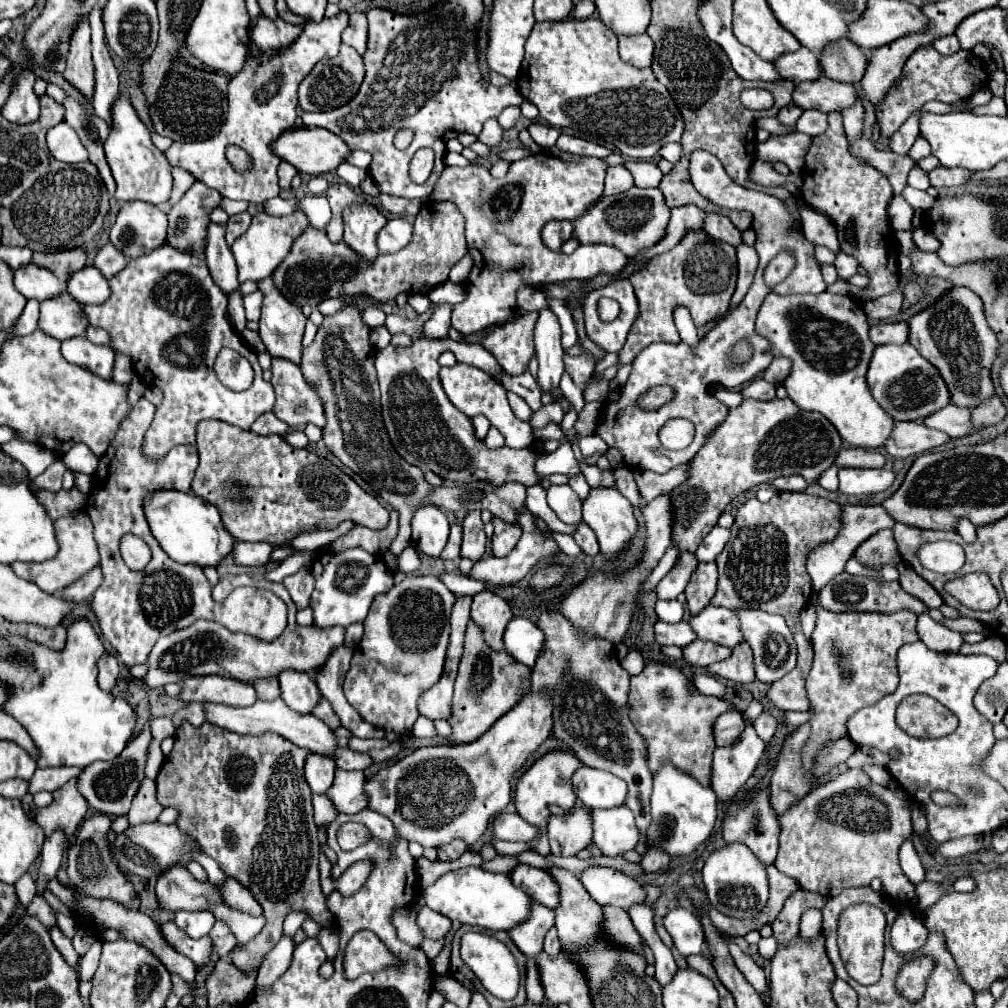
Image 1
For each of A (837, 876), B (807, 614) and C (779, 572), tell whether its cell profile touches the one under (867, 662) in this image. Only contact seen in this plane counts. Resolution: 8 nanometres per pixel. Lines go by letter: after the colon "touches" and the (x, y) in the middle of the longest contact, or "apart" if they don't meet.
A: touches (798, 801)
B: touches (815, 622)
C: touches (808, 672)

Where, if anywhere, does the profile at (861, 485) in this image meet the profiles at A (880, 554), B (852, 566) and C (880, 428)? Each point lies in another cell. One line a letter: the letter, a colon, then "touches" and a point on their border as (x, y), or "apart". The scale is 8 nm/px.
A: apart
B: apart
C: apart

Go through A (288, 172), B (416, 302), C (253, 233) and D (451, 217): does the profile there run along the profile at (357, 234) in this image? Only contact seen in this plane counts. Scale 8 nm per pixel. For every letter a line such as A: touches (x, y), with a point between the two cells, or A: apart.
A: apart
B: apart
C: apart
D: touches (360, 255)

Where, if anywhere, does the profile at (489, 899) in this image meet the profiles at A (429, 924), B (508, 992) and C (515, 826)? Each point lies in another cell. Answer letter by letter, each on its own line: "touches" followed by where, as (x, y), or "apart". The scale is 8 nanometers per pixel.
A: touches (438, 912)
B: touches (480, 929)
C: apart

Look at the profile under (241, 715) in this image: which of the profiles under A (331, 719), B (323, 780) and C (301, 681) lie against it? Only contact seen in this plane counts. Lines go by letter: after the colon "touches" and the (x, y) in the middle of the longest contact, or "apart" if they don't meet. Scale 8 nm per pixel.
A: touches (322, 721)
B: touches (321, 755)
C: touches (291, 708)

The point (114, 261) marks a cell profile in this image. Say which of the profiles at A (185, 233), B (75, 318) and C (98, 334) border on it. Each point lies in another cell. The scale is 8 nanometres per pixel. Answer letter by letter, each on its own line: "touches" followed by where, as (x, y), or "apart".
A: apart
B: apart
C: apart

